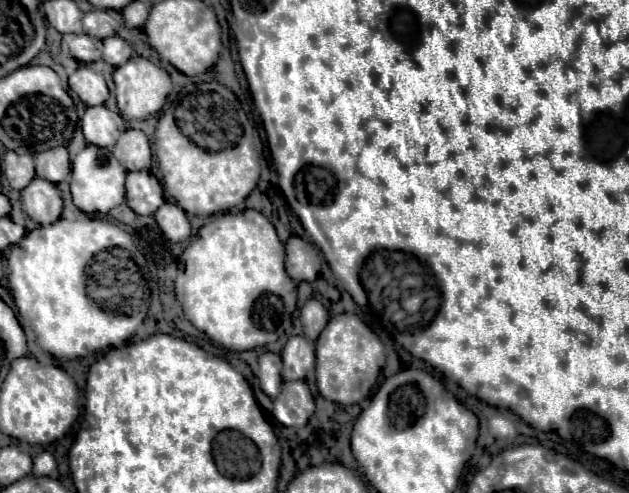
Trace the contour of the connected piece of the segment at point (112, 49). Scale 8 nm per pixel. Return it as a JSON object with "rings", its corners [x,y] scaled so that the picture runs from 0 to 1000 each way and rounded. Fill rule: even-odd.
{"rings":[[[181,71],[181,75],[169,75],[169,79],[165,79],[162,120],[165,120],[169,128],[175,128],[178,136],[191,136],[191,132],[197,132],[197,128],[210,116],[210,108],[213,108],[210,91],[207,91],[203,83],[191,79],[188,71]]]}

